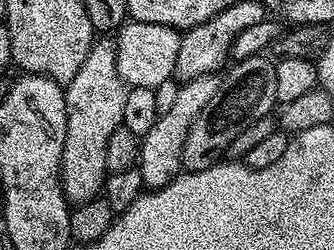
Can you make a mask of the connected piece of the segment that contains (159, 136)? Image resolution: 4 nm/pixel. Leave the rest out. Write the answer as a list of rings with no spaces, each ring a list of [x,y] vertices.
[[[218,74],[188,79],[180,86],[177,93],[177,101],[164,115],[160,115],[153,129],[141,137],[139,144],[139,162],[137,164],[139,172],[143,177],[144,188],[154,189],[169,185],[175,179],[176,175],[184,170],[183,150],[185,149],[185,137],[197,121],[201,109],[209,105],[213,93],[217,93],[219,88],[220,76]]]

